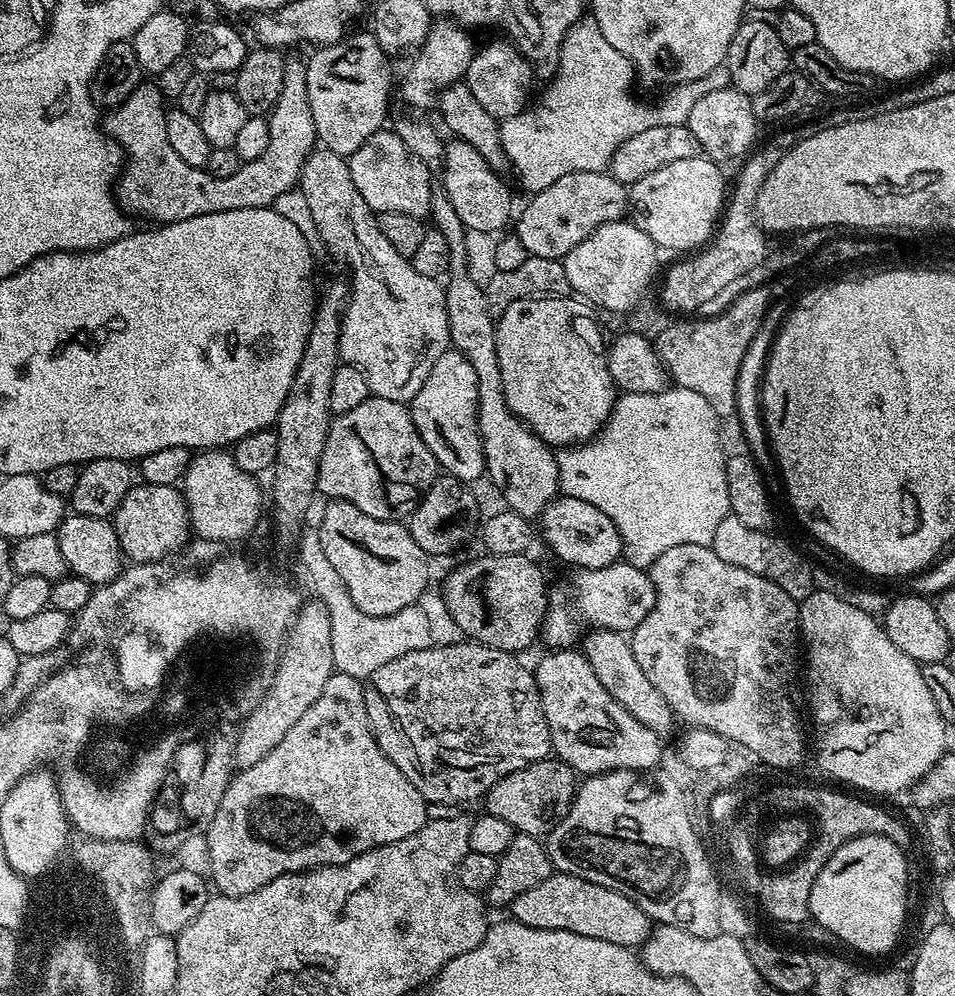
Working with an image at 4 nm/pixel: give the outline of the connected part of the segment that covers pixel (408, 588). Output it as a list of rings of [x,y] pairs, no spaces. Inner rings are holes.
[[[329,499],[324,508],[324,517],[318,523],[318,531],[322,538],[322,550],[326,558],[330,558],[330,566],[338,570],[338,578],[346,582],[346,590],[364,614],[371,616],[389,616],[403,608],[411,608],[417,603],[416,600],[424,592],[424,587],[428,584],[428,564],[430,558],[414,542],[407,527],[403,523],[395,520],[379,520],[370,518],[370,514],[362,514],[356,504],[349,500]]]

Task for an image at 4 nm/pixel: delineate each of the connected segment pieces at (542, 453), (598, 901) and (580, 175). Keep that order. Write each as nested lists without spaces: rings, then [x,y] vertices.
[[[443,189],[433,191],[429,217],[433,227],[446,239],[446,246],[450,246],[448,275],[444,284],[446,314],[451,345],[455,351],[463,353],[467,361],[474,366],[478,377],[479,434],[483,442],[485,473],[502,492],[509,509],[530,520],[535,519],[559,493],[560,479],[555,453],[551,445],[538,438],[536,433],[517,419],[506,406],[501,367],[498,366],[495,319],[488,307],[485,289],[481,283],[479,286],[468,270],[467,229]]]
[[[554,872],[550,878],[543,879],[537,886],[532,886],[525,893],[520,894],[510,906],[510,912],[513,919],[520,924],[534,929],[562,929],[581,934],[583,937],[631,948],[643,947],[654,927],[648,915],[625,895],[565,872]]]
[[[607,171],[575,172],[558,178],[546,190],[535,193],[532,200],[515,217],[515,236],[526,246],[528,255],[551,260],[563,260],[564,255],[582,242],[598,226],[625,219],[629,211],[629,189],[619,184]]]

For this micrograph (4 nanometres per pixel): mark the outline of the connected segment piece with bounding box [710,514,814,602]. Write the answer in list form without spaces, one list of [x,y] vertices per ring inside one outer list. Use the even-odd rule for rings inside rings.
[[[729,515],[718,522],[718,530],[714,530],[714,538],[710,547],[722,562],[730,562],[730,566],[738,566],[742,570],[750,570],[750,574],[758,574],[758,578],[766,578],[774,582],[774,586],[782,586],[786,594],[797,602],[804,601],[812,595],[813,565],[804,561],[804,556],[792,544],[787,544],[780,536],[772,536],[771,531],[750,530],[746,522],[737,516]]]

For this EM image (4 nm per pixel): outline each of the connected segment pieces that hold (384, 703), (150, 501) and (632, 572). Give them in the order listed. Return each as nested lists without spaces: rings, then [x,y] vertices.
[[[452,642],[452,698],[444,700],[444,702],[436,702],[436,700],[428,700],[424,696],[408,696],[404,698],[404,688],[410,686],[408,684],[408,676],[410,676],[410,654],[402,654],[402,658],[394,658],[394,662],[386,662],[386,666],[378,666],[378,670],[374,670],[374,674],[366,677],[364,684],[364,697],[366,698],[366,714],[370,718],[370,726],[372,733],[376,736],[378,746],[390,758],[390,762],[394,762],[394,766],[398,766],[398,770],[402,770],[402,774],[406,774],[406,778],[410,778],[410,782],[414,782],[414,786],[429,805],[436,804],[464,804],[467,800],[479,801],[487,796],[488,791],[502,778],[506,778],[506,774],[514,774],[514,770],[522,770],[526,766],[530,766],[539,760],[549,759],[552,752],[552,739],[550,738],[550,730],[546,722],[546,714],[542,710],[542,702],[540,701],[540,691],[536,685],[536,678],[531,667],[523,668],[519,664],[517,657],[511,652],[503,652],[497,648],[491,648],[485,644],[475,642]]]
[[[137,483],[126,498],[122,498],[119,510],[114,513],[114,523],[121,553],[138,564],[163,561],[172,556],[171,552],[179,553],[190,540],[188,506],[184,502],[183,491],[170,484],[154,486]]]
[[[617,562],[601,568],[586,568],[575,573],[572,592],[576,595],[576,608],[588,626],[608,629],[623,634],[631,633],[650,614],[656,601],[656,591],[647,571],[627,562]]]

